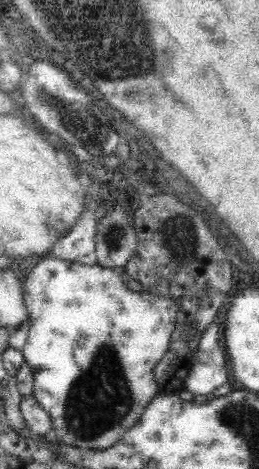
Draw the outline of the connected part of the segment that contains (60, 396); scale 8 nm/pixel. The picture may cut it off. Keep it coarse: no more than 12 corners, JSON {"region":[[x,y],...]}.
{"region":[[30,267],[22,352],[52,439],[113,447],[156,398],[178,303]]}

